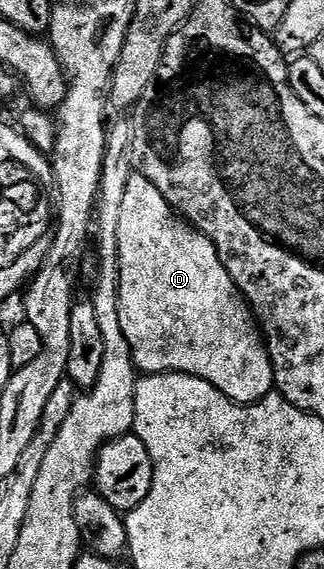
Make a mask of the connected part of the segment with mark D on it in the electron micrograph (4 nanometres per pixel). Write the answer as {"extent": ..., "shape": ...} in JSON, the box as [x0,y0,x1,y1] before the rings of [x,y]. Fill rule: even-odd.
{"extent":[114,173,274,405],"shape":[[[132,173],[124,183],[124,196],[120,199],[120,216],[116,219],[116,231],[114,237],[118,241],[118,253],[120,254],[120,320],[122,321],[122,333],[126,333],[126,341],[130,341],[132,350],[132,364],[136,366],[137,372],[144,375],[165,375],[167,371],[177,371],[183,375],[193,375],[202,381],[210,381],[214,389],[218,389],[227,399],[234,400],[235,403],[247,405],[256,403],[259,399],[265,399],[267,395],[274,391],[274,369],[268,356],[267,346],[262,338],[262,332],[256,322],[255,315],[252,314],[248,300],[240,294],[239,289],[234,285],[230,273],[226,273],[226,265],[218,257],[218,249],[209,241],[201,231],[197,231],[187,219],[180,218],[173,211],[172,207],[154,189],[146,177]]]}

